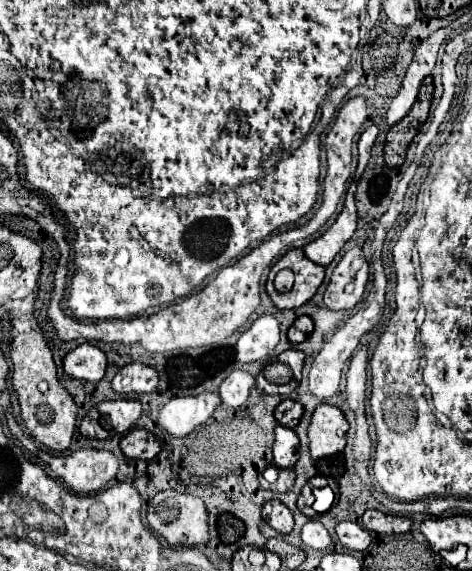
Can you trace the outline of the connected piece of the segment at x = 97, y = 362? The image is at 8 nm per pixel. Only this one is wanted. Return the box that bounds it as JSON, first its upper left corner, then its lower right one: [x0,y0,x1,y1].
[63,343,107,383]

